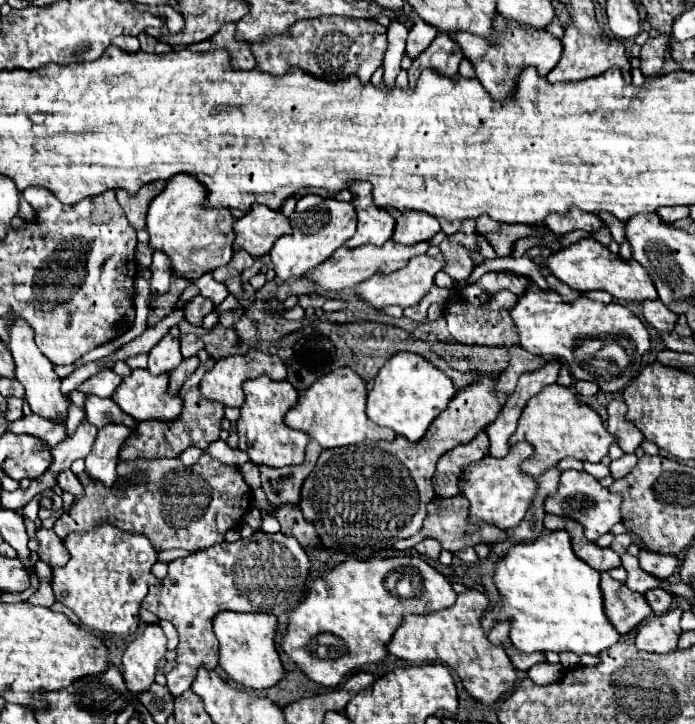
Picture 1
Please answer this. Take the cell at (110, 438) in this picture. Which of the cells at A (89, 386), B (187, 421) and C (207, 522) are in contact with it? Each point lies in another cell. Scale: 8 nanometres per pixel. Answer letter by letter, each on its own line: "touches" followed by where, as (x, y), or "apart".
A: apart
B: touches (123, 443)
C: touches (100, 480)

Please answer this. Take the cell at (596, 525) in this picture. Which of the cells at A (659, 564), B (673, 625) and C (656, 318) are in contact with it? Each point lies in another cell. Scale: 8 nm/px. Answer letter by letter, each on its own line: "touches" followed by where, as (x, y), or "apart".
A: apart
B: apart
C: apart

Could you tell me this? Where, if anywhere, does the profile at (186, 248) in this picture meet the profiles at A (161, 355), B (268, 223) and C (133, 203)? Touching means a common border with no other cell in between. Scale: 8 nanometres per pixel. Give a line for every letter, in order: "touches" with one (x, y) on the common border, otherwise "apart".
A: apart
B: touches (234, 235)
C: touches (148, 208)

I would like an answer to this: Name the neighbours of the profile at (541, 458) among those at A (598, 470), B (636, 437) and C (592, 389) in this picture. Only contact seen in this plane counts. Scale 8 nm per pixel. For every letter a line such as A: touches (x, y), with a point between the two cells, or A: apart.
A: touches (591, 462)
B: touches (610, 432)
C: touches (578, 395)

